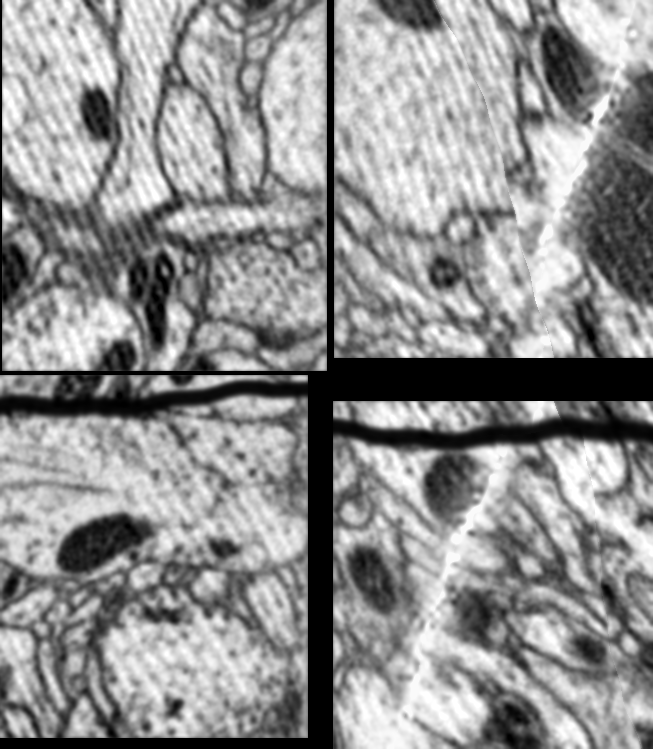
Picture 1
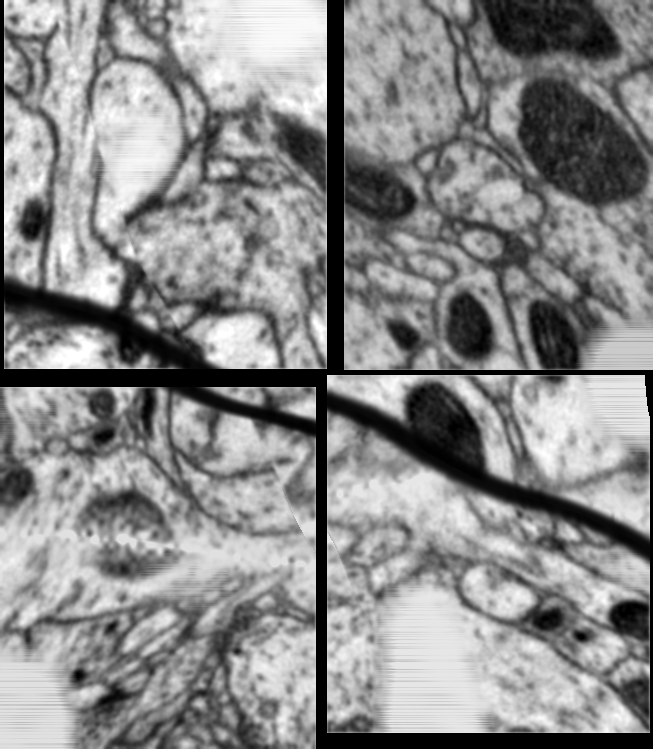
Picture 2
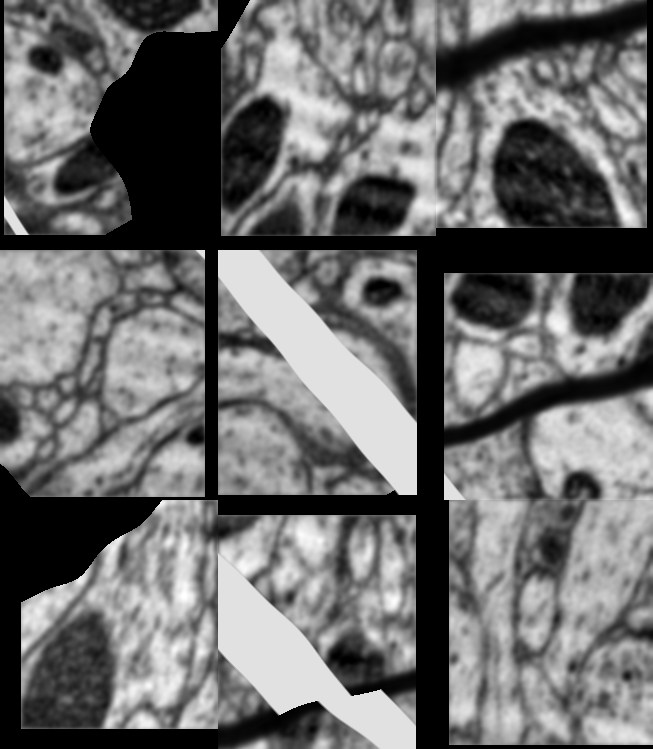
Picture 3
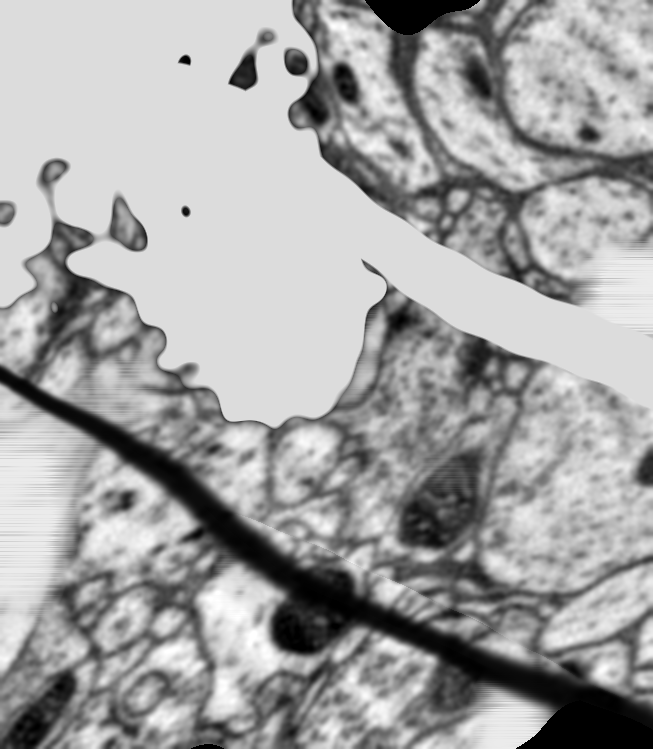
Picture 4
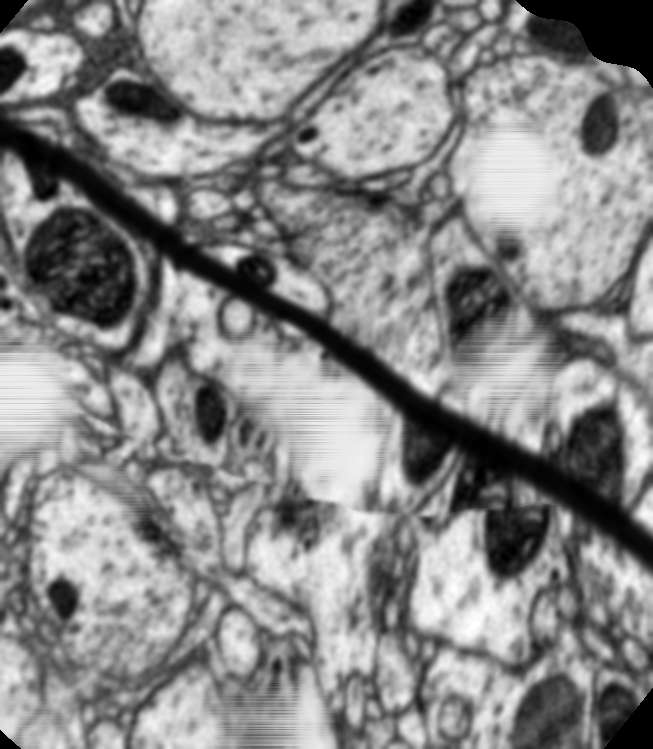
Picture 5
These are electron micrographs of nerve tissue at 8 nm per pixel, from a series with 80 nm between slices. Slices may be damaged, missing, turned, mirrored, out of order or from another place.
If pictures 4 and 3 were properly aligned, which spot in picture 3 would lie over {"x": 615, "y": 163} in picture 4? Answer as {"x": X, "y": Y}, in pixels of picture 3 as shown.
{"x": 166, "y": 421}

